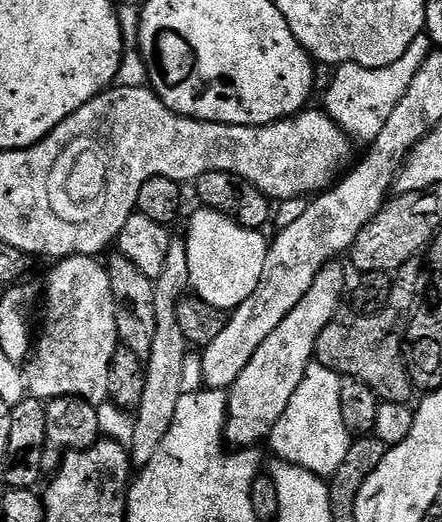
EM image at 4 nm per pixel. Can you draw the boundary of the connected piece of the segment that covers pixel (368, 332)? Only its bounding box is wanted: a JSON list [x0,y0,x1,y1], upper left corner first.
[314,261,424,403]

